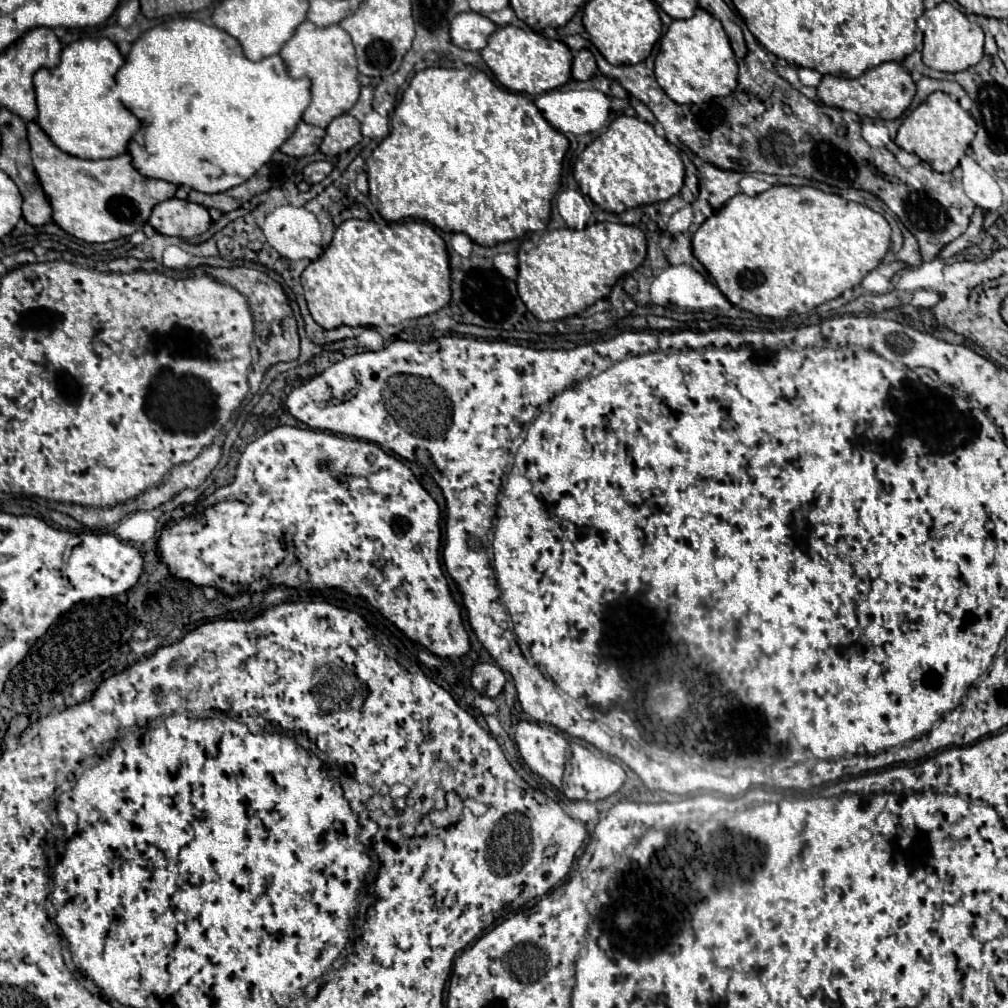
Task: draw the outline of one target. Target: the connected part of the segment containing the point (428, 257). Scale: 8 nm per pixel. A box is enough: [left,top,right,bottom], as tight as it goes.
[301,220,451,328]

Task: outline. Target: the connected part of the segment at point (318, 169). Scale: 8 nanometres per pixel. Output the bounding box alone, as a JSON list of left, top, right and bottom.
[303,162,333,184]

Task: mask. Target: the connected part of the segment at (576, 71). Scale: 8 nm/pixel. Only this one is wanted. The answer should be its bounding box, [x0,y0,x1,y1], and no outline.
[573,50,597,80]

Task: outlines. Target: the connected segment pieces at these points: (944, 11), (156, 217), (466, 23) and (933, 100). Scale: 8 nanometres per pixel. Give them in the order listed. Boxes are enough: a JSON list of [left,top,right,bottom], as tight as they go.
[[923,2,983,72],[149,198,211,240],[451,12,497,50],[895,92,977,172]]

